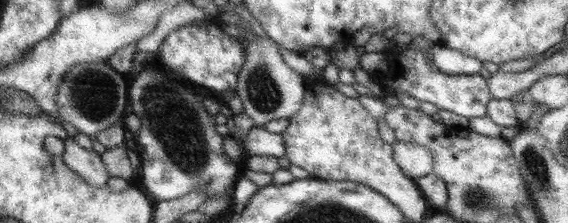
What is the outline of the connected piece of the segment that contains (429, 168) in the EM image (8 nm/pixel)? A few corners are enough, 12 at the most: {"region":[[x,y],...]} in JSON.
{"region":[[395,141],[393,158],[406,175],[433,173],[433,153]]}

